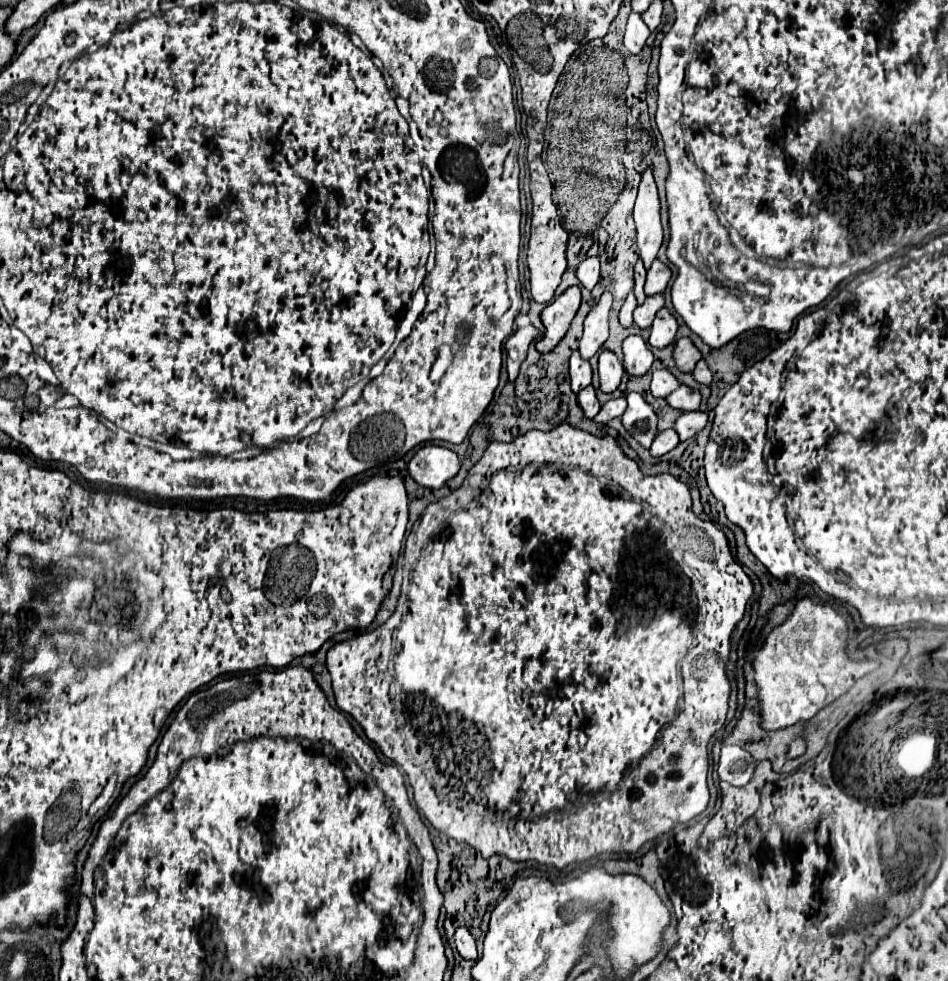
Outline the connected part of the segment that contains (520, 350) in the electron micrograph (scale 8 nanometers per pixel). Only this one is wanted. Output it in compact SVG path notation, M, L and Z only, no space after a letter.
M530 323L530 325L526 325L526 327L516 329L516 333L506 341L506 355L508 355L506 365L508 365L508 379L510 379L510 381L514 381L514 379L518 377L520 365L522 365L522 361L524 361L526 355L528 355L530 343L532 343L536 337L540 337L540 335L542 335L542 331L536 329L536 327Z

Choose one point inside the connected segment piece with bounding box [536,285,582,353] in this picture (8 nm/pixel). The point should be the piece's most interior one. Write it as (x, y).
(557, 316)

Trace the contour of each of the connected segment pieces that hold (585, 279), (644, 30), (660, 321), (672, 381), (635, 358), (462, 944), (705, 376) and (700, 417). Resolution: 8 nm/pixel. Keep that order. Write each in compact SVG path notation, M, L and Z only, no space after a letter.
M596 255L584 259L584 261L580 263L580 267L576 269L576 275L578 275L582 287L592 289L592 287L600 281L600 259L598 259Z
M632 13L628 17L628 25L626 25L626 33L624 33L624 45L626 45L626 49L630 53L640 53L640 49L644 47L648 35L650 35L650 29L644 23L642 15Z
M662 307L656 317L654 317L654 323L650 327L650 345L652 347L666 347L674 341L676 337L676 331L678 331L678 323L674 319L674 315Z
M656 369L654 371L652 387L650 387L654 397L668 397L678 387L680 387L680 381L678 381L678 377L674 377L674 373L670 369Z
M640 335L626 337L622 349L624 349L624 369L630 375L644 375L652 367L654 355Z
M458 927L454 933L454 941L456 941L456 949L464 959L472 959L476 961L478 957L478 949L476 949L476 939L472 937L472 933L466 927Z
M704 359L696 365L696 369L692 371L692 375L694 375L696 381L700 381L700 383L706 383L706 385L712 383L712 371L710 371L710 367L708 367L708 363L706 363Z
M696 409L696 411L686 411L686 413L682 413L682 415L678 417L674 429L678 431L680 441L686 441L686 439L694 437L698 431L702 431L702 429L706 427L706 423L708 423L708 413Z

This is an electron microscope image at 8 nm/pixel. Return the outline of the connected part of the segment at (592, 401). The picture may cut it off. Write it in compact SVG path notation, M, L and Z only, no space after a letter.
M592 385L578 393L578 403L580 403L580 407L582 407L586 417L594 417L600 411L600 407L602 407L598 397L596 397L596 389Z

